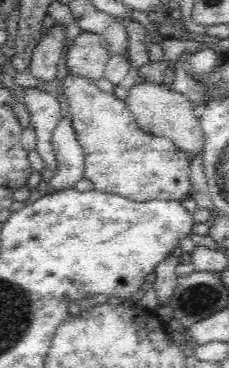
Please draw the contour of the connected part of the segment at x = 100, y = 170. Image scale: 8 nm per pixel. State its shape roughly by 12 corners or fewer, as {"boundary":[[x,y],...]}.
{"boundary":[[65,80],[83,178],[132,202],[190,198],[194,156],[124,100]]}

